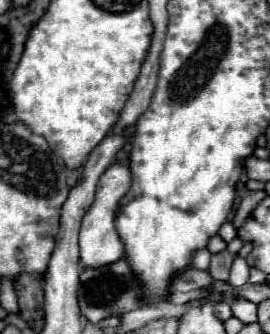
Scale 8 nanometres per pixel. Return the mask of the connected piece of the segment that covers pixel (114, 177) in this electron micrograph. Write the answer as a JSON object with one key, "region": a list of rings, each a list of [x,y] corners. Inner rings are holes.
{"region":[[[113,163],[101,175],[99,185],[97,185],[97,193],[95,193],[95,201],[89,207],[89,211],[85,213],[83,223],[81,223],[81,233],[79,233],[79,249],[81,249],[79,263],[83,267],[103,267],[103,265],[115,263],[117,259],[121,259],[125,255],[123,243],[121,243],[119,233],[115,229],[115,215],[119,209],[119,201],[127,193],[129,185],[131,185],[131,171],[123,163]]]}

